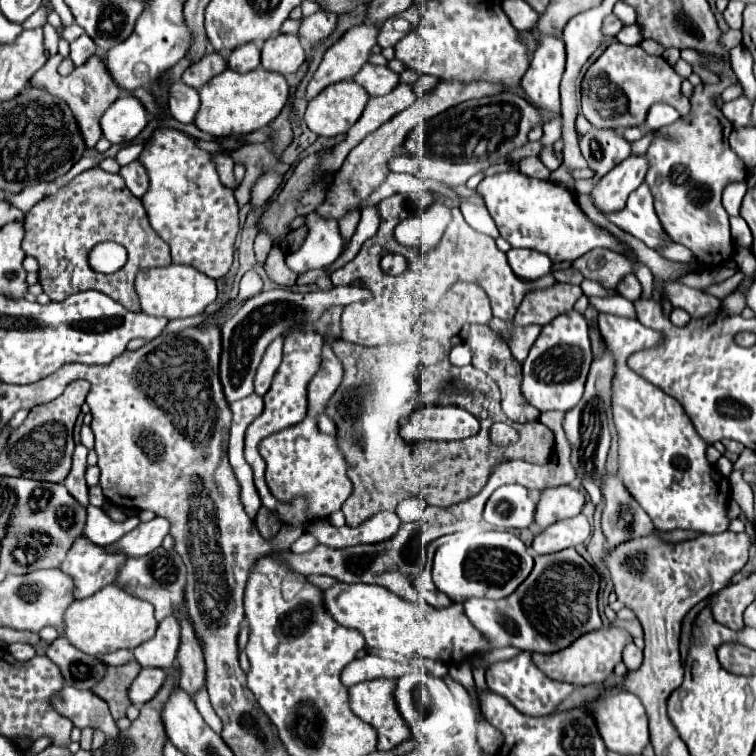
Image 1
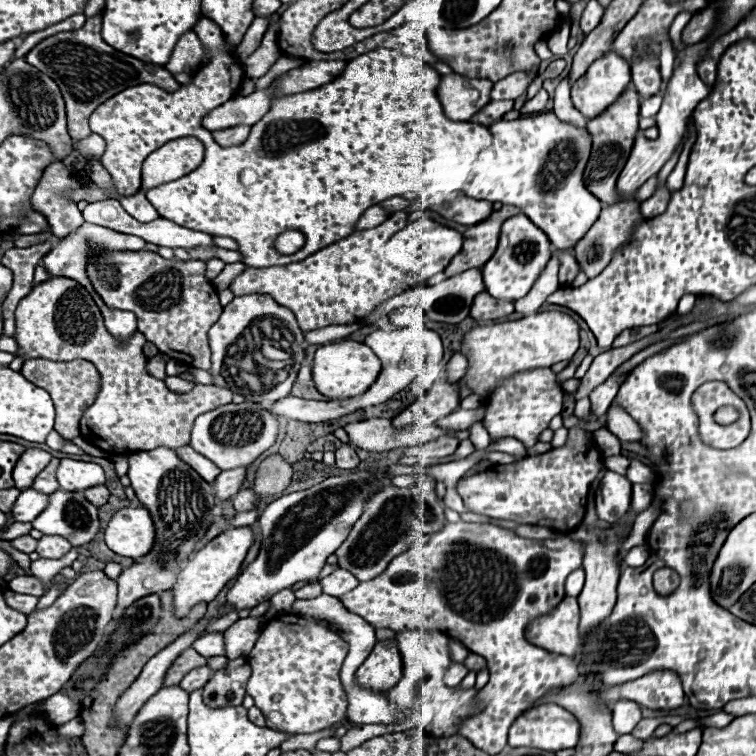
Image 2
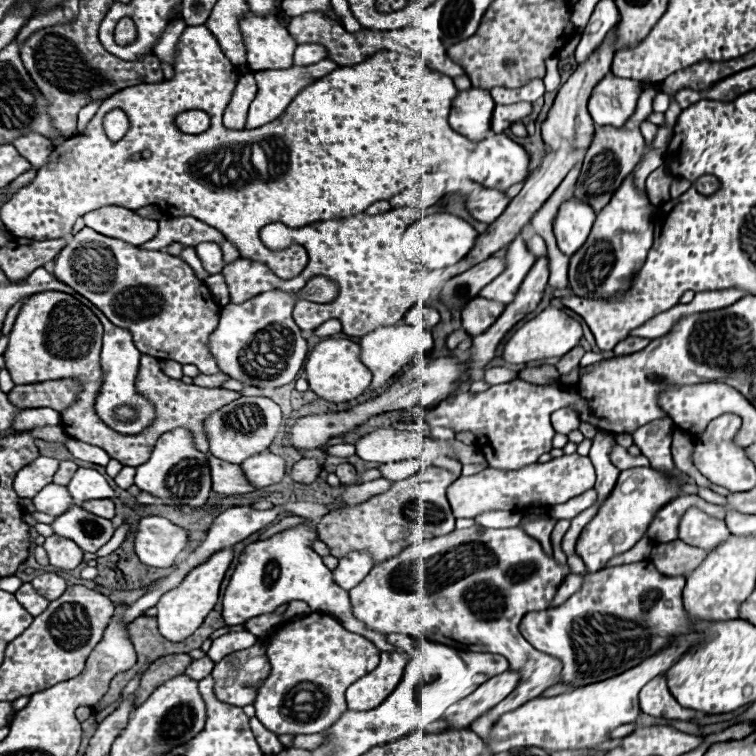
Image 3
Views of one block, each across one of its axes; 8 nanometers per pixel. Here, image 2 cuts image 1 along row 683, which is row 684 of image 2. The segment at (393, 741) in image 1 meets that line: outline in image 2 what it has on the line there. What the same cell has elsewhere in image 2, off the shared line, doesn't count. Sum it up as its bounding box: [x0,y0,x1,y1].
[356,640,402,690]

